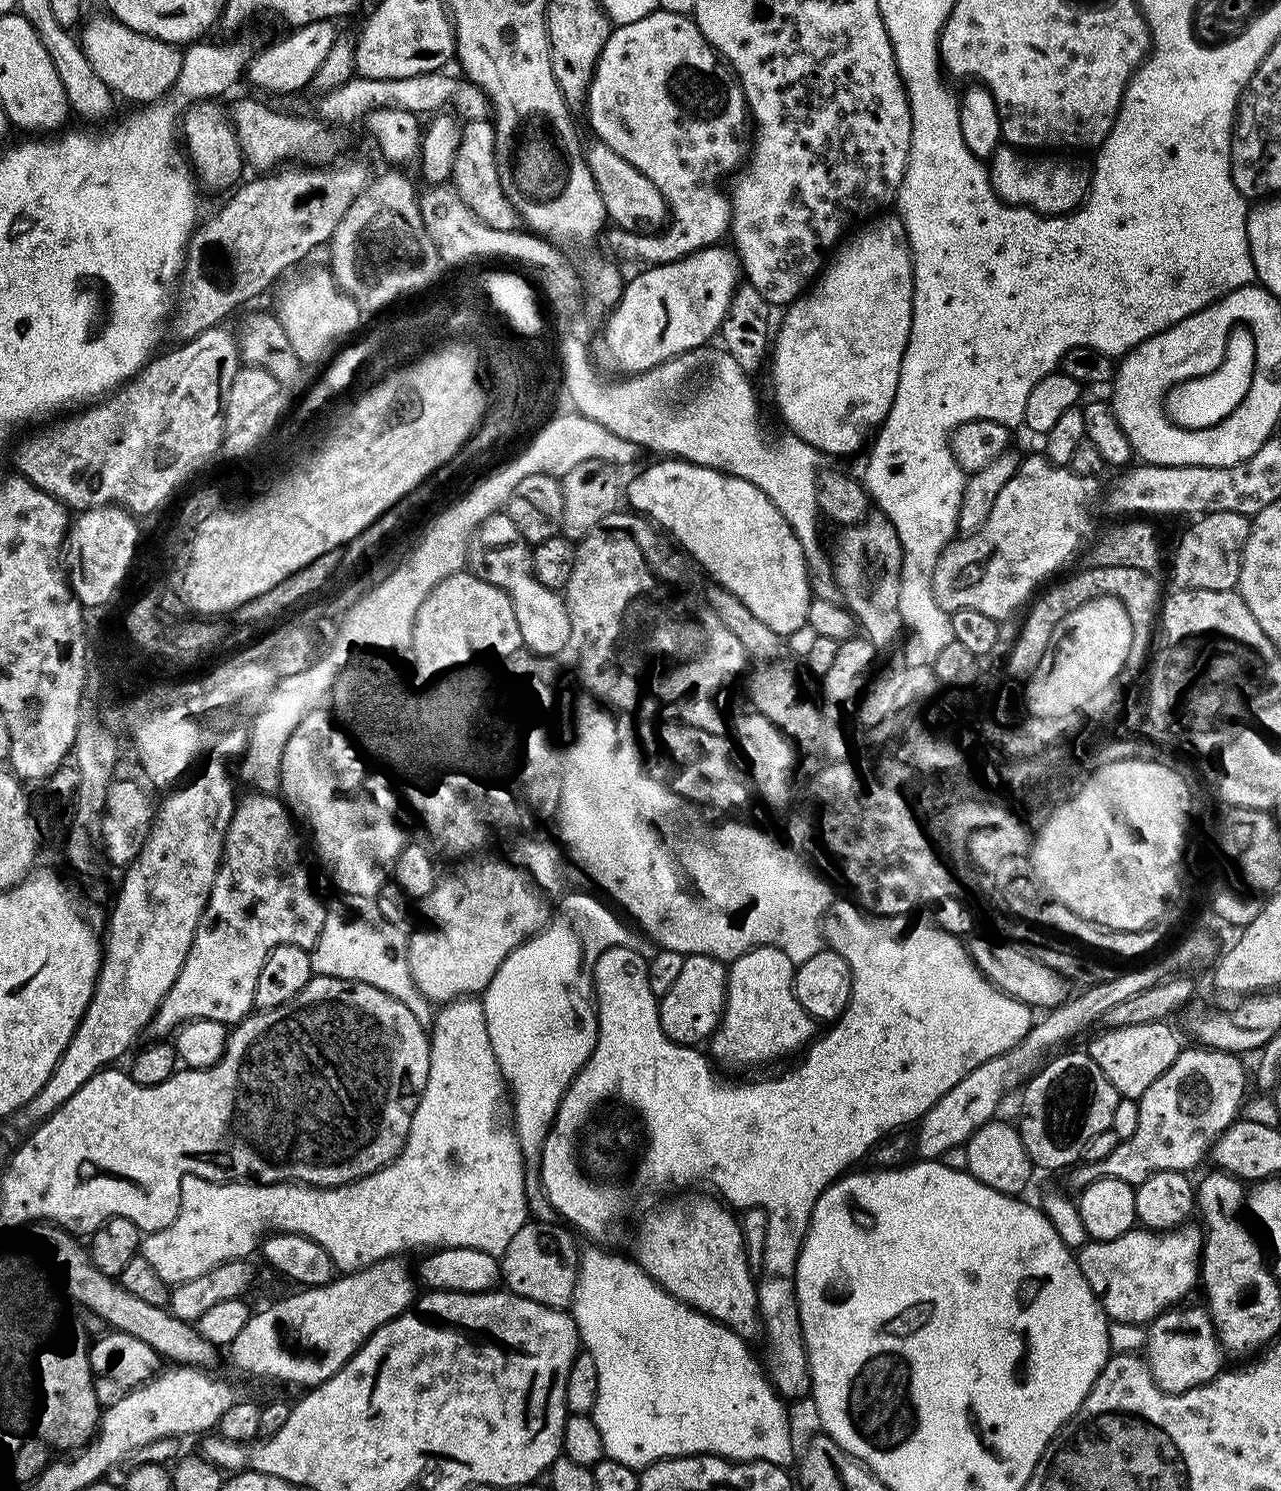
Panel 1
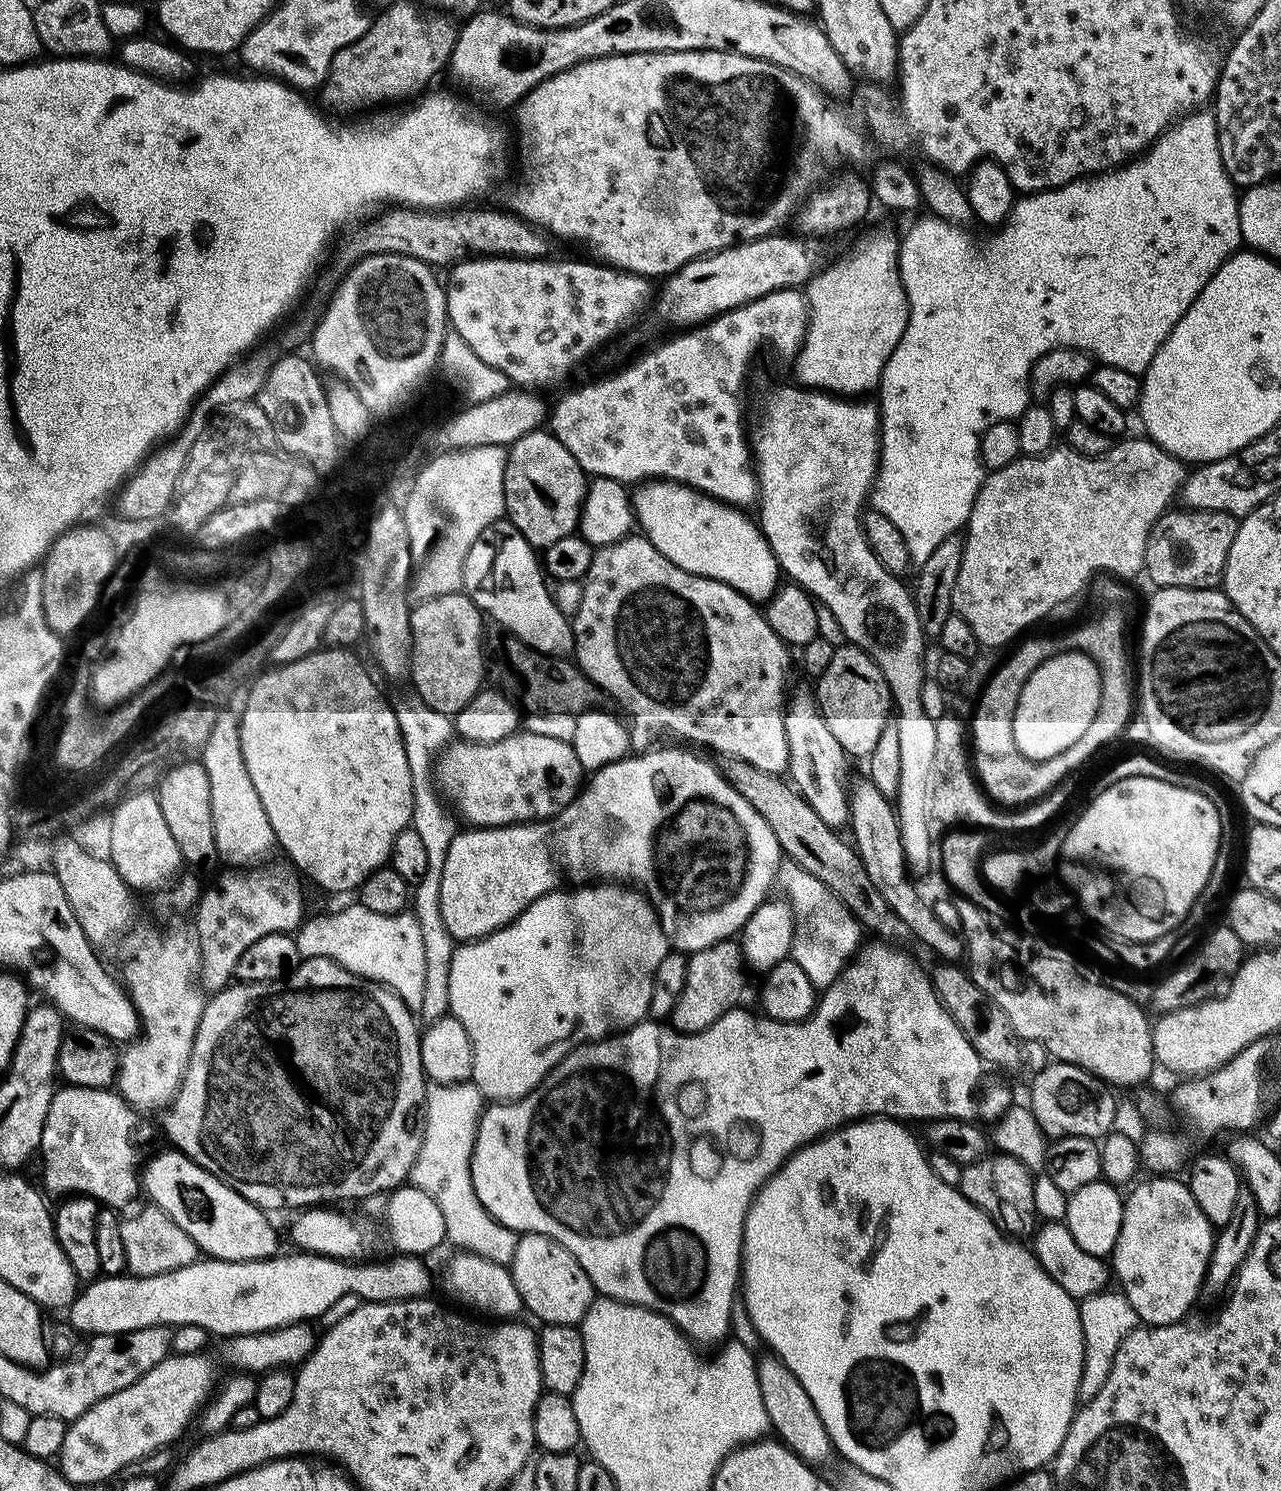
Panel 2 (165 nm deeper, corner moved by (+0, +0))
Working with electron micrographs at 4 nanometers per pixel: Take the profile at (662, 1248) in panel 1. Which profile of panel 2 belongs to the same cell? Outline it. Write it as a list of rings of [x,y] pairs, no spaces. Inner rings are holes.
[[[774,1354],[760,1356],[756,1362],[758,1384],[762,1390],[762,1400],[766,1402],[766,1414],[771,1431],[792,1451],[798,1453],[803,1460],[813,1466],[820,1466],[823,1460],[834,1455],[833,1440],[814,1402],[810,1402],[810,1394],[802,1390],[802,1382],[794,1378],[794,1374]]]

